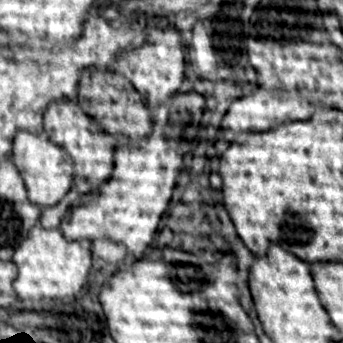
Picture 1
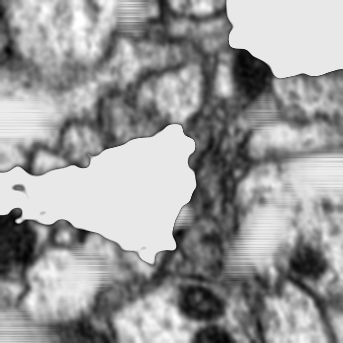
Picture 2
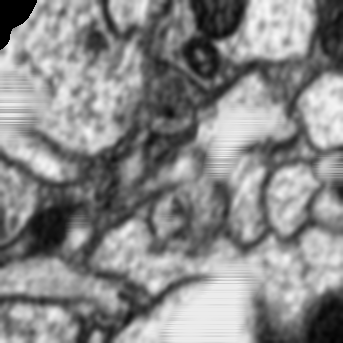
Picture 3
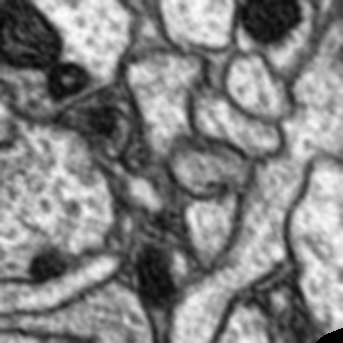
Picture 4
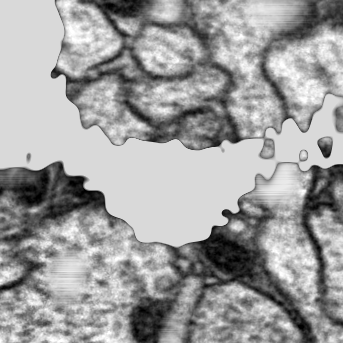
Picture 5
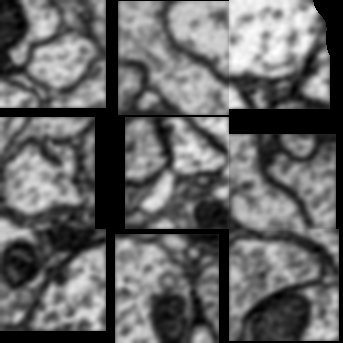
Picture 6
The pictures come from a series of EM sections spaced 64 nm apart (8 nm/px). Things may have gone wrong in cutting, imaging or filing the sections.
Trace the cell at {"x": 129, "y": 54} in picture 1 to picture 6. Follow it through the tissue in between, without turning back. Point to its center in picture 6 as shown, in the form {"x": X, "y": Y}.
{"x": 194, "y": 154}

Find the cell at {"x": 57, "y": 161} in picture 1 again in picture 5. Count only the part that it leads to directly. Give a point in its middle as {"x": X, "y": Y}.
{"x": 161, "y": 52}

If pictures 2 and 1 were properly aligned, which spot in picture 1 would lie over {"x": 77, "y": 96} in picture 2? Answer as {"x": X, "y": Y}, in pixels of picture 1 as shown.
{"x": 55, "y": 79}

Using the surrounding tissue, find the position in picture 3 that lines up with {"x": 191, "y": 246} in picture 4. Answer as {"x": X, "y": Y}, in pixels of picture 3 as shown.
{"x": 105, "y": 238}

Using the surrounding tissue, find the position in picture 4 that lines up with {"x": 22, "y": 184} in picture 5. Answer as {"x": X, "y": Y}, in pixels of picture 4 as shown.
{"x": 57, "y": 75}

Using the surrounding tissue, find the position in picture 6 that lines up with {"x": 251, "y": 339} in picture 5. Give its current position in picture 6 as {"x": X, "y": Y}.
{"x": 278, "y": 284}

